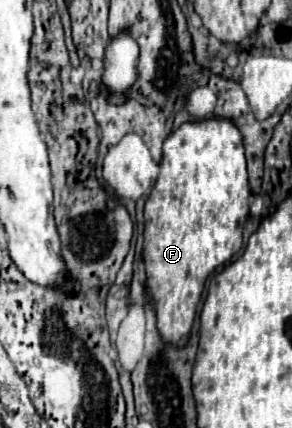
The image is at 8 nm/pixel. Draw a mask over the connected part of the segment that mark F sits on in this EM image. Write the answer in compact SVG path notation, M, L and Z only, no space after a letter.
M216 115L212 119L186 121L164 141L160 175L144 205L144 267L156 307L156 325L164 341L174 345L188 341L206 277L218 265L230 261L242 247L242 225L248 217L250 193L244 139L240 139L240 131L228 119Z

